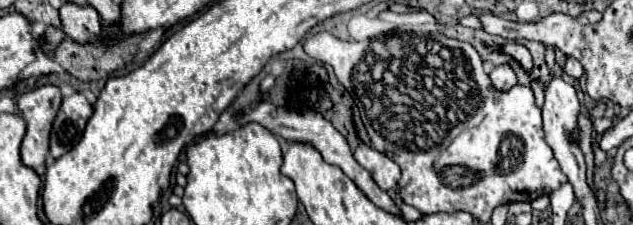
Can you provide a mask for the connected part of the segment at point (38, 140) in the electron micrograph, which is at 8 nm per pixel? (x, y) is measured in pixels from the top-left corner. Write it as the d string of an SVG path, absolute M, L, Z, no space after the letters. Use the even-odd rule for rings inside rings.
M44 85L34 91L24 93L18 99L18 107L28 125L20 155L22 163L30 169L38 169L46 163L48 157L48 131L60 109L60 89L54 85Z

